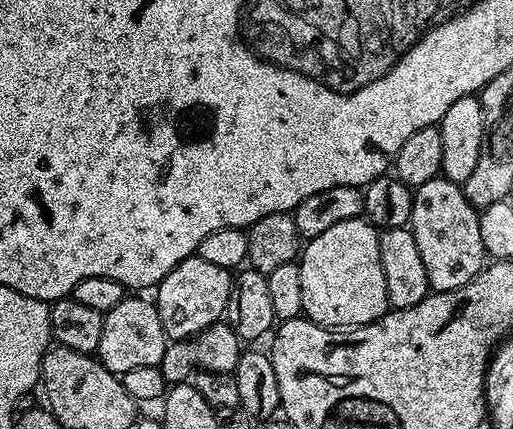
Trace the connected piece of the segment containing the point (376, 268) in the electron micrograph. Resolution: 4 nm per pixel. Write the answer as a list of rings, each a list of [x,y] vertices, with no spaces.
[[[367,218],[338,221],[326,233],[307,240],[298,256],[302,273],[302,312],[329,329],[351,329],[373,323],[389,310],[382,274],[380,231]]]

